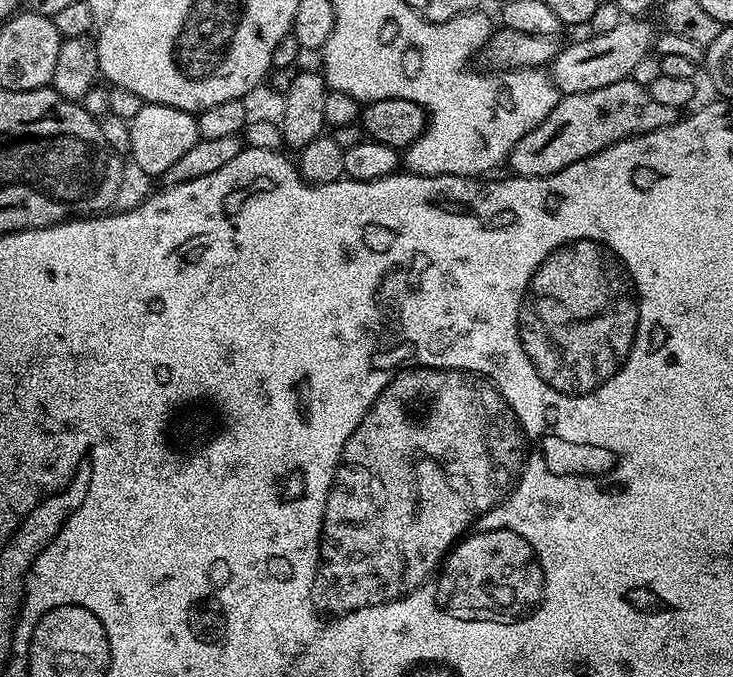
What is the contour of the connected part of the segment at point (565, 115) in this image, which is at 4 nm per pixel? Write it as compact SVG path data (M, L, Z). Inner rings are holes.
M630 78L582 94L561 95L543 122L530 130L530 134L518 138L506 164L518 176L549 176L606 150L619 140L641 136L650 130L662 130L662 126L670 126L677 118L677 109L659 104L655 98L650 98L645 85Z

